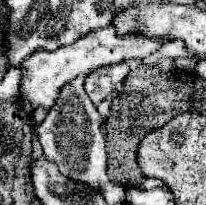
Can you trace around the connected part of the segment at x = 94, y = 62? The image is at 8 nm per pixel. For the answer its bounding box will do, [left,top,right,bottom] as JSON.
[18,26,166,112]

